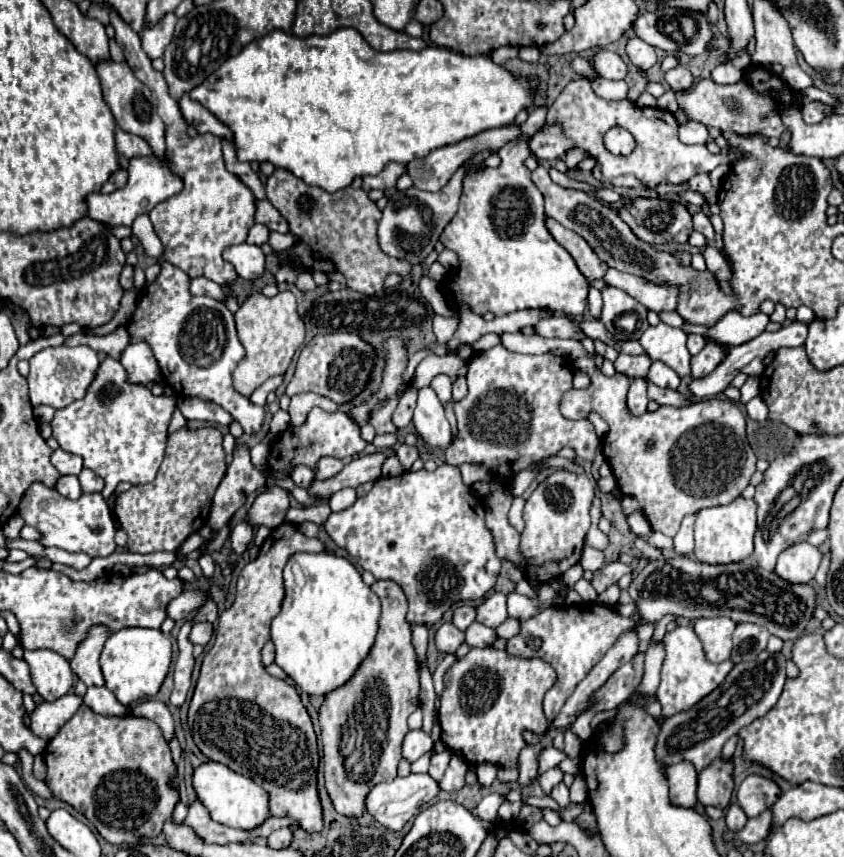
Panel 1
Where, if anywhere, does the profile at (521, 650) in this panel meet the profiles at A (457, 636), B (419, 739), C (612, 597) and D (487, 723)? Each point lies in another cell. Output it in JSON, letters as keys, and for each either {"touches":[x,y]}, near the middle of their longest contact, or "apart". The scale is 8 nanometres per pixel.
{"A":"apart","B":"apart","C":{"touches":[605,604]},"D":{"touches":[547,690]}}

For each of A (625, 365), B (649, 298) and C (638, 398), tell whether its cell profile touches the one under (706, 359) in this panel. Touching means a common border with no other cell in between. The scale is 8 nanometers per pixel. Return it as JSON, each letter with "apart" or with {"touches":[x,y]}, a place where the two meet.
{"A":"apart","B":"apart","C":"apart"}

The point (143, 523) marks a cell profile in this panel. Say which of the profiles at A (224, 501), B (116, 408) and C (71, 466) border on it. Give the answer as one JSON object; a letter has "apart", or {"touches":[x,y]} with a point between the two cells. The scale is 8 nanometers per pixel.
{"A":{"touches":[214,493]},"B":{"touches":[159,466]},"C":"apart"}

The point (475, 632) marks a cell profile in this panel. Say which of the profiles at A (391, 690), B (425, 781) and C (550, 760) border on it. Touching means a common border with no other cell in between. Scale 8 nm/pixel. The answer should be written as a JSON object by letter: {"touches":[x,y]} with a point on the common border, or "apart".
{"A":"apart","B":"apart","C":"apart"}

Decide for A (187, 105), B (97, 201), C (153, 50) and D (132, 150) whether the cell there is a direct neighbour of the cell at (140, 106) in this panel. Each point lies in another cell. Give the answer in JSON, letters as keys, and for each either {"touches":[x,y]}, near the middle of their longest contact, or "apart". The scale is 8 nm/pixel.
{"A":"apart","B":{"touches":[158,157]},"C":"apart","D":{"touches":[138,136]}}

